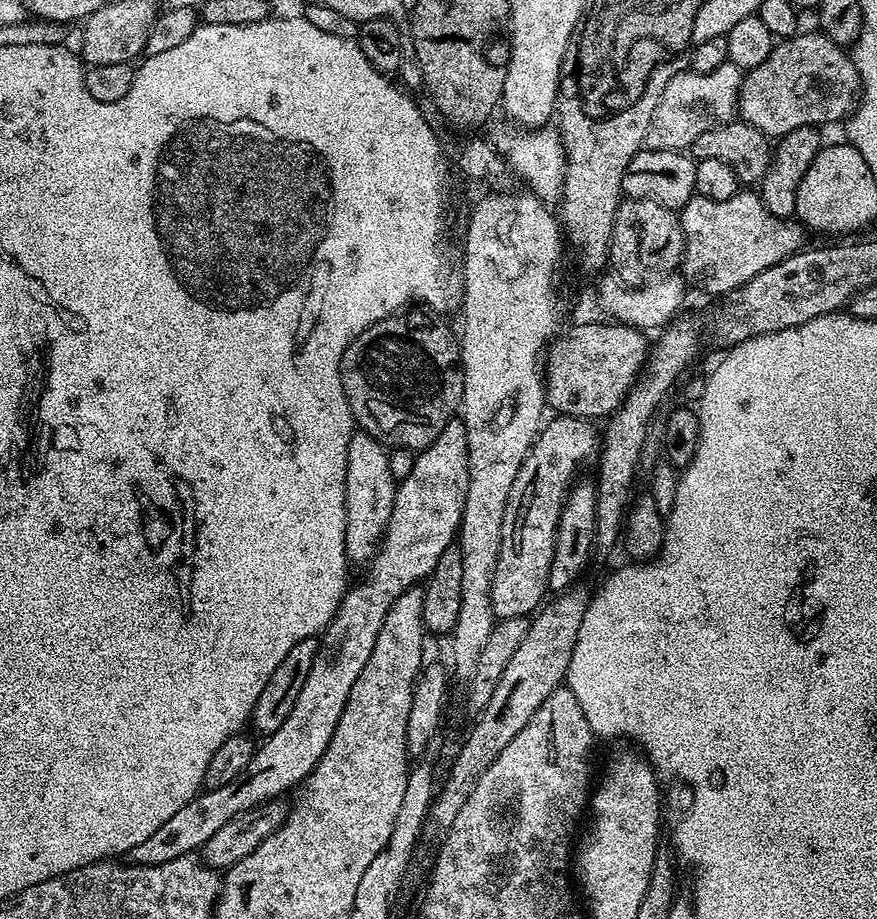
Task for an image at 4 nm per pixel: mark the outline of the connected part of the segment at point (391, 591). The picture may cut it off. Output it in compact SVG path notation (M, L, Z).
M454 418L446 422L446 428L434 438L429 448L423 449L417 455L414 468L406 478L396 485L396 497L394 498L394 510L390 514L390 522L384 531L384 539L380 541L376 555L367 565L368 573L364 576L361 584L353 583L345 591L342 602L319 637L316 653L314 654L314 666L310 666L310 675L306 683L302 685L302 691L298 693L298 699L290 709L290 718L278 726L273 736L267 737L257 747L256 753L246 762L246 770L234 778L234 782L226 782L226 786L218 786L201 791L193 800L186 802L178 814L173 814L163 826L158 826L146 842L134 846L126 853L127 859L133 864L145 864L146 866L158 866L162 862L174 862L174 858L191 856L199 853L206 842L226 822L230 822L240 812L249 812L251 808L259 808L268 800L283 797L292 787L303 785L304 781L312 773L314 766L322 758L326 746L330 744L330 738L338 724L338 718L342 716L342 710L350 698L350 690L354 682L358 682L358 674L362 666L366 666L366 658L370 658L370 650L374 650L374 642L378 638L378 630L382 630L382 622L390 610L390 606L407 588L415 588L421 582L427 581L428 575L438 566L438 558L450 547L453 547L460 531L462 522L462 510L466 506L466 490L468 489L468 443L466 442L466 426L463 419Z

